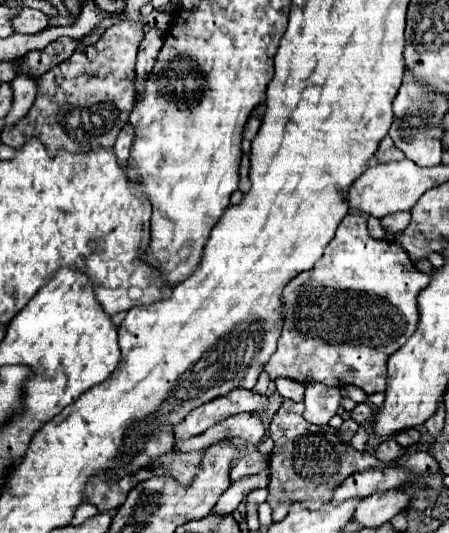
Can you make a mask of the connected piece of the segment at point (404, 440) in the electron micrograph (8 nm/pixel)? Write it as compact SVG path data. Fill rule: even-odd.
M409 428L409 430L401 430L401 432L397 432L393 438L397 440L397 444L399 444L399 446L407 448L407 446L411 446L411 444L419 442L419 432L417 432L417 430L413 430L413 428Z

